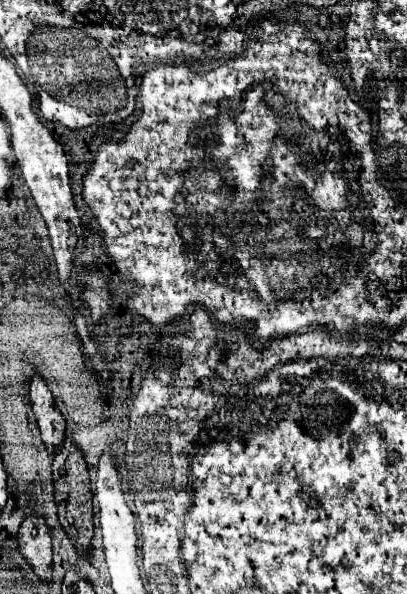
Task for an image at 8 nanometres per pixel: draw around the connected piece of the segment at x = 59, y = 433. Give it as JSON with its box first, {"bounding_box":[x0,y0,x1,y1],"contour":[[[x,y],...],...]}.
{"bounding_box":[29,374,65,454],"contour":[[[39,374],[31,376],[29,400],[31,400],[31,408],[37,418],[37,426],[41,430],[41,438],[47,444],[47,452],[53,454],[55,448],[63,442],[65,418],[59,412],[59,408],[55,408],[53,394],[51,394],[47,382]]]}

